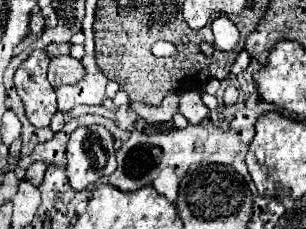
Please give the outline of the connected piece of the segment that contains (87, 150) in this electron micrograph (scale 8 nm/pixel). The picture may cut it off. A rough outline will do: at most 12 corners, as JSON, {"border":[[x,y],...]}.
{"border":[[79,126],[67,142],[67,176],[85,190],[117,168],[107,128]]}

